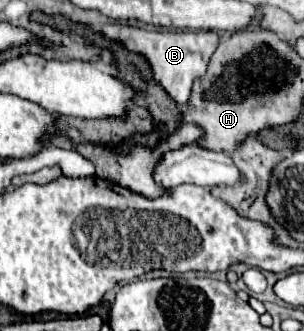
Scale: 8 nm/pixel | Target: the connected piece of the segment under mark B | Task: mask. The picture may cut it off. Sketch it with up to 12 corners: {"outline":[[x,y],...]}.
{"outline":[[147,31],[99,33],[143,55],[155,81],[185,107],[219,35]]}

